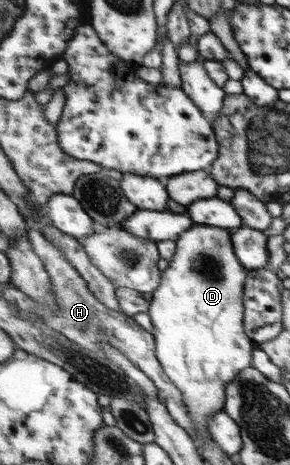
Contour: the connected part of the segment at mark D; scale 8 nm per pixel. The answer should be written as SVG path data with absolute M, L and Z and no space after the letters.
M193 225L189 230L186 230L176 240L177 250L175 256L169 262L168 267L162 271L162 279L160 285L152 292L152 299L150 300L149 314L152 318L154 326L154 338L156 339L156 355L160 359L160 363L164 367L164 371L169 375L169 378L179 387L183 393L185 404L192 416L192 422L196 426L196 430L200 434L210 434L209 421L215 413L224 410L227 400L227 384L235 381L240 374L252 366L252 354L257 346L252 338L249 338L247 330L244 325L245 305L244 305L244 284L248 275L246 269L241 263L234 251L234 244L232 241L232 234L234 230L231 228L221 228L219 226L209 225Z

